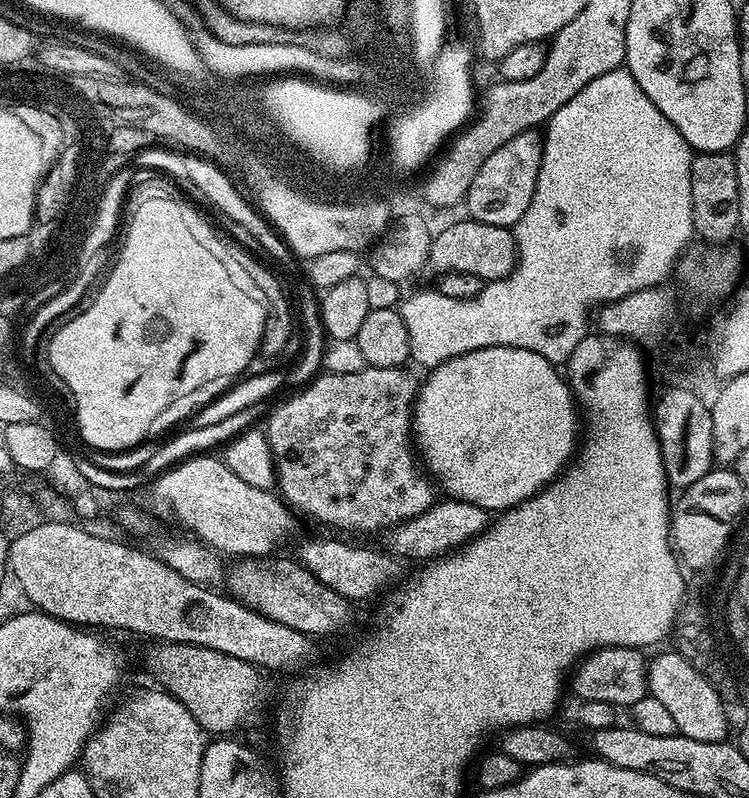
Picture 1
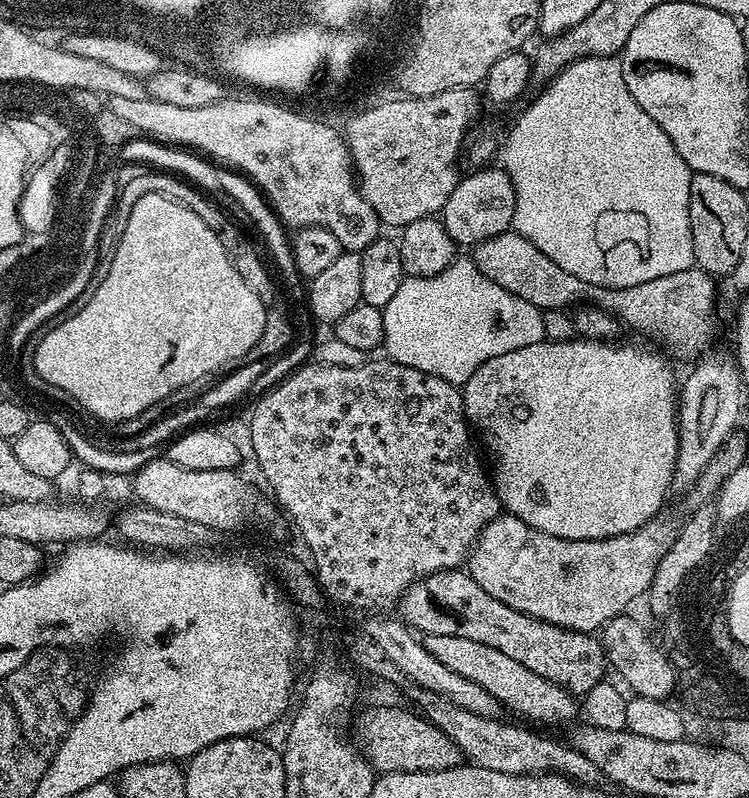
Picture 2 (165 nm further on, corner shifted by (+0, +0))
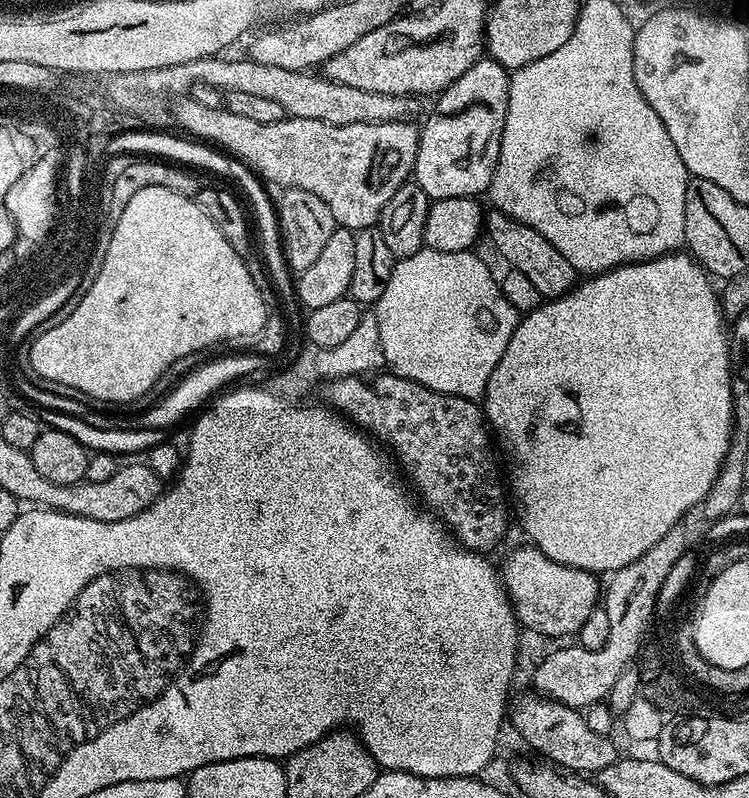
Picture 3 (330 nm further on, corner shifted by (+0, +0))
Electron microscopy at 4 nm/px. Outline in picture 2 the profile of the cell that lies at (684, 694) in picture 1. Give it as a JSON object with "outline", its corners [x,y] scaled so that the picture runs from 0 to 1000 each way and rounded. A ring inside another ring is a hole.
{"outline":[[[844,769],[821,772],[814,781],[806,783],[798,801],[806,813],[806,826],[840,857],[848,871],[888,878],[897,865],[904,861],[895,841],[897,828],[891,816],[880,806],[877,808],[865,798],[865,792],[844,773]]]}

